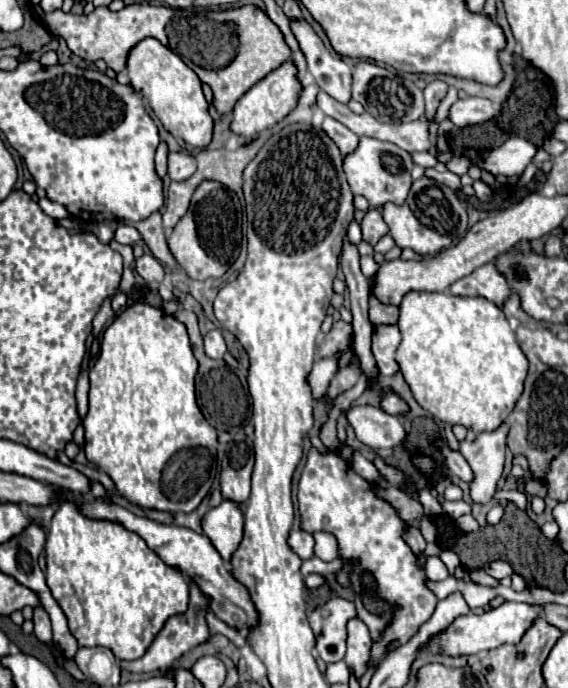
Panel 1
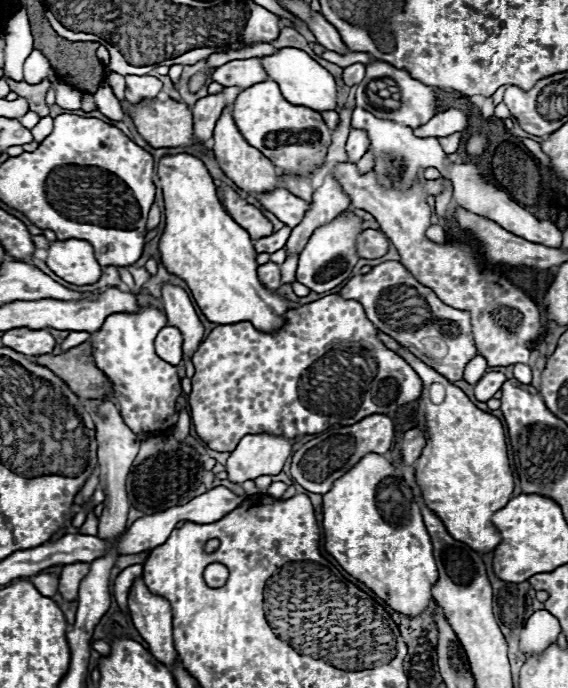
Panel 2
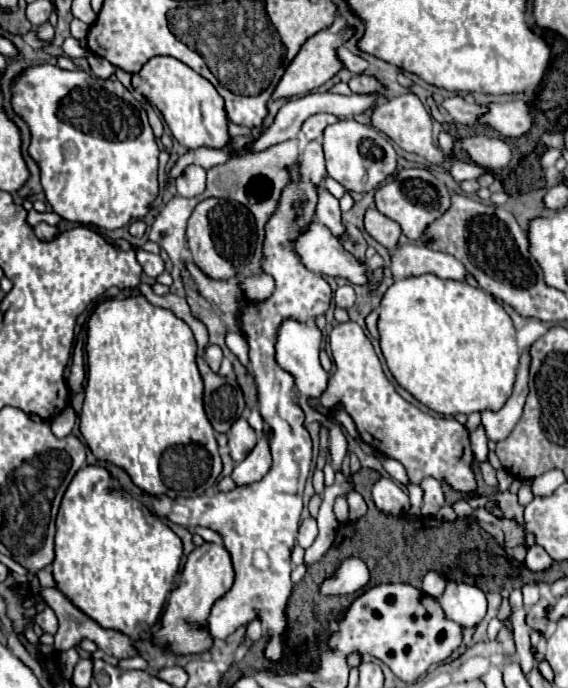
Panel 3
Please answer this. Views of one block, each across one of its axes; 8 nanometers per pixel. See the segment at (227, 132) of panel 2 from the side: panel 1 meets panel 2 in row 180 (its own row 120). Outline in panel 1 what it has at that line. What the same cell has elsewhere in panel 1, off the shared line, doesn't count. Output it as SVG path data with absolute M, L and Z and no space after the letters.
M292 60L284 62L280 68L270 72L266 78L262 78L256 86L252 86L234 106L234 118L232 118L232 130L244 138L254 138L262 130L274 126L276 122L284 120L288 112L292 112L298 104L302 92L302 84L298 82L298 68Z

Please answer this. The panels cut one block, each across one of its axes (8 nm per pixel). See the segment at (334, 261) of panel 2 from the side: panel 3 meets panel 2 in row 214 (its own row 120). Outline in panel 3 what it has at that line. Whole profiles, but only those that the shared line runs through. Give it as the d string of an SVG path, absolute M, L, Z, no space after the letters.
M338 120L324 128L322 148L326 156L326 172L336 182L340 182L348 192L372 192L396 168L396 152L392 144L372 126L360 124L356 120Z

